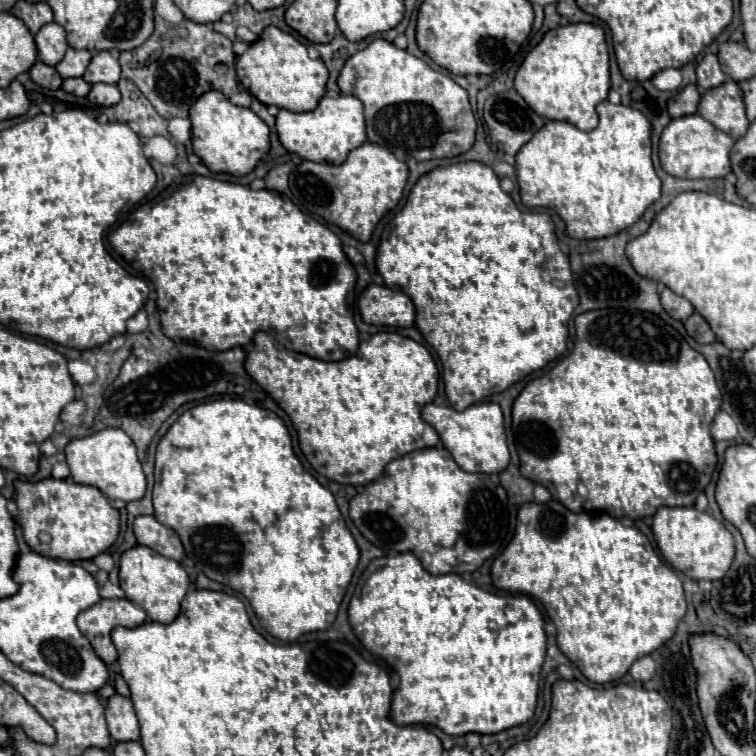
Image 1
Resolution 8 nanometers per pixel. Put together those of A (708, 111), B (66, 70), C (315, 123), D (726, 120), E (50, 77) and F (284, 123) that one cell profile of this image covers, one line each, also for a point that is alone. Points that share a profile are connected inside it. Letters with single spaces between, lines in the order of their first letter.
A D
B
C F
E

